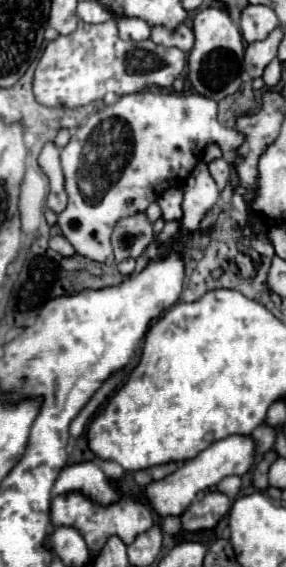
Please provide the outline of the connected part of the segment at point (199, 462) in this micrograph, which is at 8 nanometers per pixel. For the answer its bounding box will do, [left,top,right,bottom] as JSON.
[145,434,257,518]

